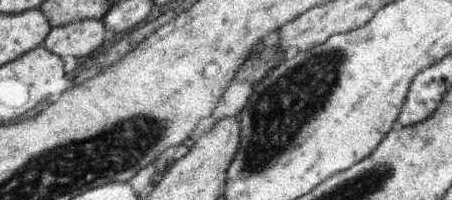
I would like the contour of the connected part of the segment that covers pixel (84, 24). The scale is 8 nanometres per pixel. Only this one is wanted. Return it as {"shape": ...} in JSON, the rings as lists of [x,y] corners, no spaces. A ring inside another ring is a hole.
{"shape":[[[104,18],[84,19],[72,24],[53,26],[45,46],[54,53],[74,55],[84,61],[93,51],[104,45],[108,37]]]}

